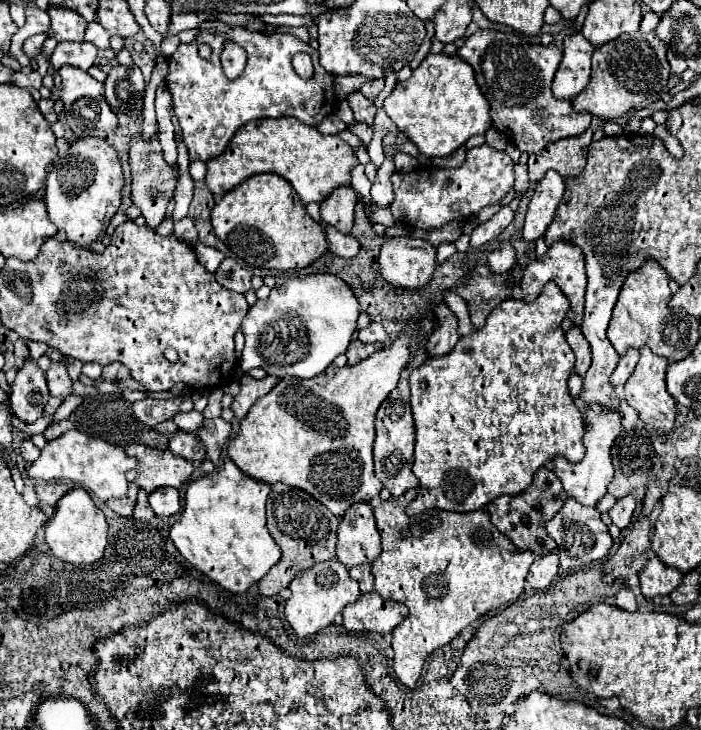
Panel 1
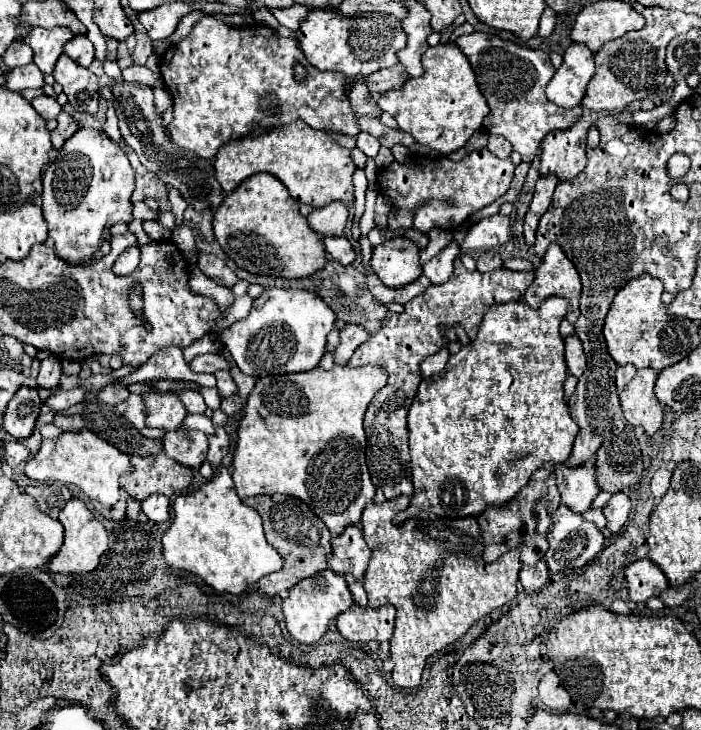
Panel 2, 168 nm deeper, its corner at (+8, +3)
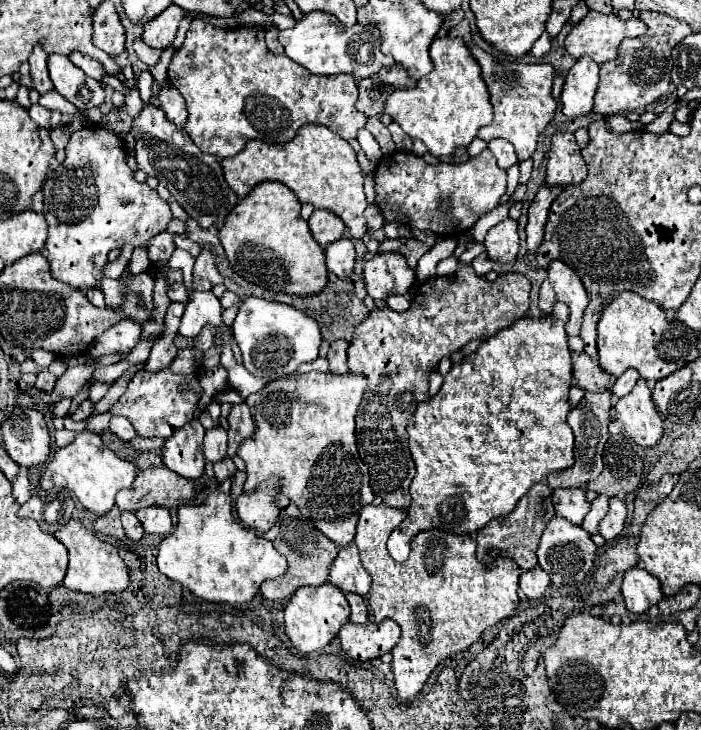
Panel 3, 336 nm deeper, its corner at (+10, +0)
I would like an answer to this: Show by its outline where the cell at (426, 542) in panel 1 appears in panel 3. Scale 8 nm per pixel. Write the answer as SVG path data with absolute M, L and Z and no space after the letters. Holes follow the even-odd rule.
M364 506L354 538L360 560L372 576L372 588L364 596L369 621L379 623L392 618L402 628L402 638L392 650L390 664L402 700L416 696L444 658L468 650L486 628L510 618L520 602L516 594L520 568L514 560L500 558L496 564L478 562L476 542L470 536L452 536L438 530L422 532L412 542L410 558L404 564L394 562L386 552L386 540L392 528L400 526L406 516L405 510Z

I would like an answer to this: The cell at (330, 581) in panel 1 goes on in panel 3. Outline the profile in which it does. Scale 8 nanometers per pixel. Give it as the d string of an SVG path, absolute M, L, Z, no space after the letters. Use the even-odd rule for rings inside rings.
M322 584L320 588L298 588L284 608L284 624L286 634L294 648L304 654L324 648L330 644L332 638L338 636L338 630L348 622L348 600L346 596L336 590L332 584Z

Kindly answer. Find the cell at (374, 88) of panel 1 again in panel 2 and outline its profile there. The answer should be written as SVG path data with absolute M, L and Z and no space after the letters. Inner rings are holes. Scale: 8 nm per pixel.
M394 65L390 69L380 69L378 73L370 73L370 77L348 77L346 89L350 89L356 81L364 81L370 93L384 93L388 89L402 87L406 79L408 79L408 73L402 69L402 65Z

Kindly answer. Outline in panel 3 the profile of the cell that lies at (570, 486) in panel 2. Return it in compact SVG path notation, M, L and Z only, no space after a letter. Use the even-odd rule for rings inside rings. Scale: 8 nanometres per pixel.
M562 488L552 494L552 504L558 516L566 518L572 524L582 524L584 516L590 510L590 502L582 488Z

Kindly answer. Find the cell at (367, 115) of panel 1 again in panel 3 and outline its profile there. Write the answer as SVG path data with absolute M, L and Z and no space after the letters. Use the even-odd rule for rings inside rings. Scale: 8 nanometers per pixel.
M372 76L372 78L364 78L358 82L358 102L356 102L356 108L358 112L362 112L364 116L374 116L378 120L382 120L386 126L392 122L392 118L384 112L384 102L386 98L394 92L396 88L390 86L390 84L384 84L378 80L378 76Z

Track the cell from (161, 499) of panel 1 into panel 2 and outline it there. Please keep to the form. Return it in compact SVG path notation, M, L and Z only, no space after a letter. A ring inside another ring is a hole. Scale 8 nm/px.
M154 493L150 495L144 503L142 503L142 511L146 513L146 517L150 521L156 521L156 523L162 523L162 521L168 521L170 519L170 499L166 495L160 495L160 493Z

